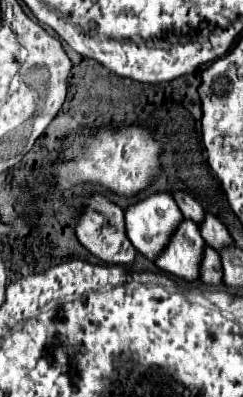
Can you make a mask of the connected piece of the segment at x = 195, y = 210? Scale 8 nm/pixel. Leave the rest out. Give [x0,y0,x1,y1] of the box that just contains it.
[172,191,204,223]

